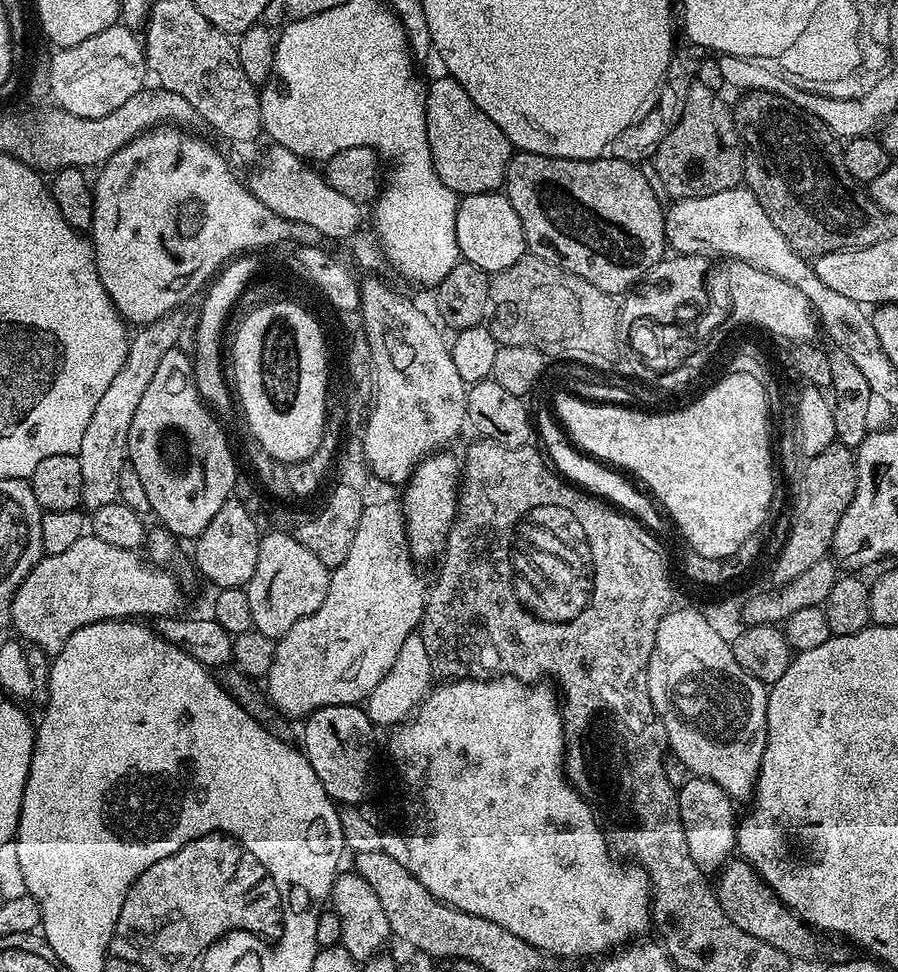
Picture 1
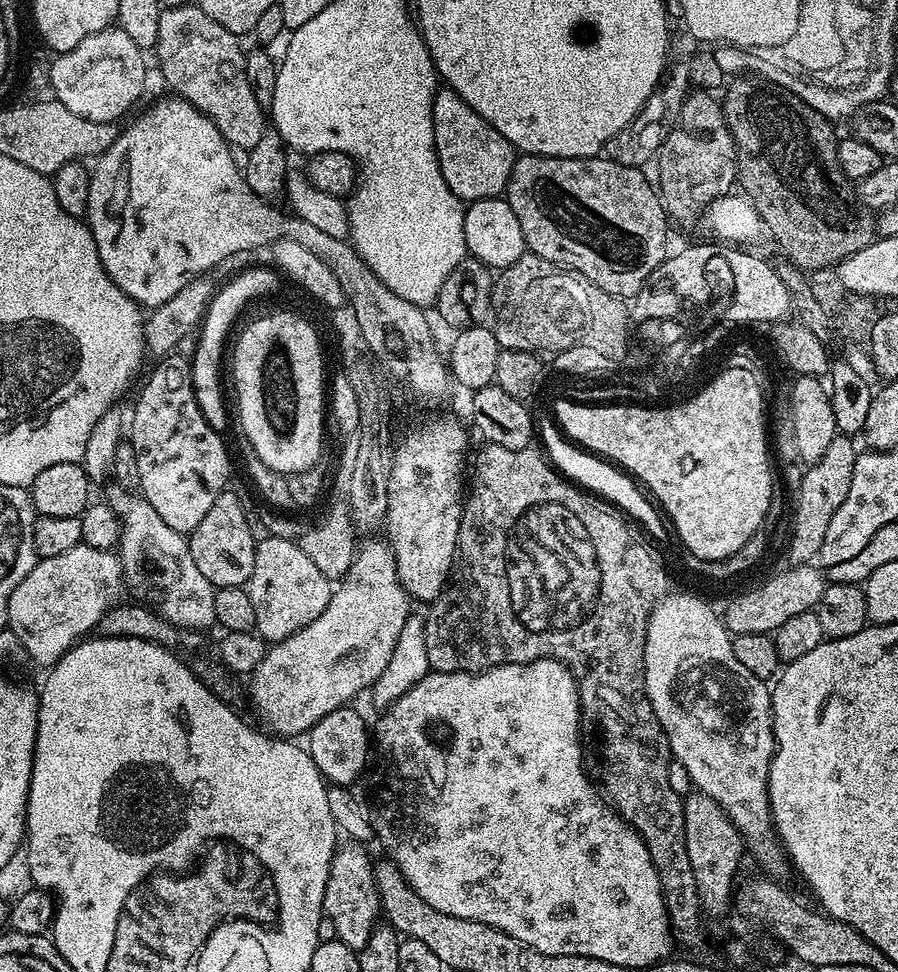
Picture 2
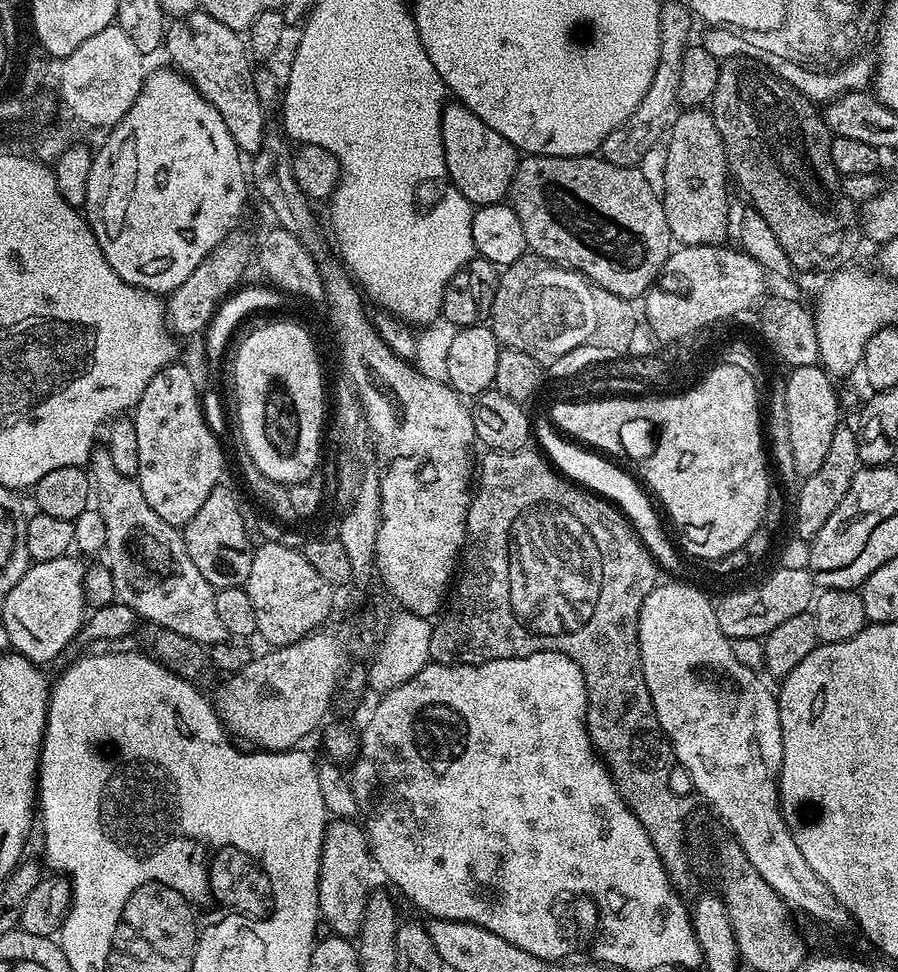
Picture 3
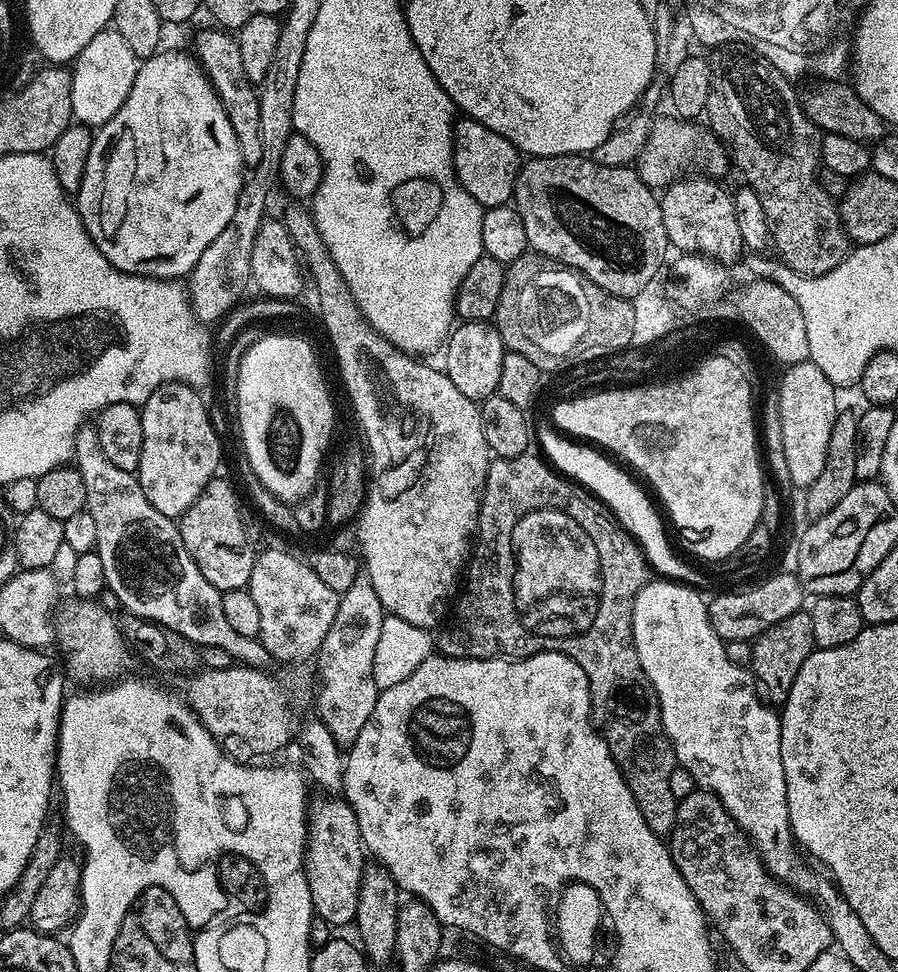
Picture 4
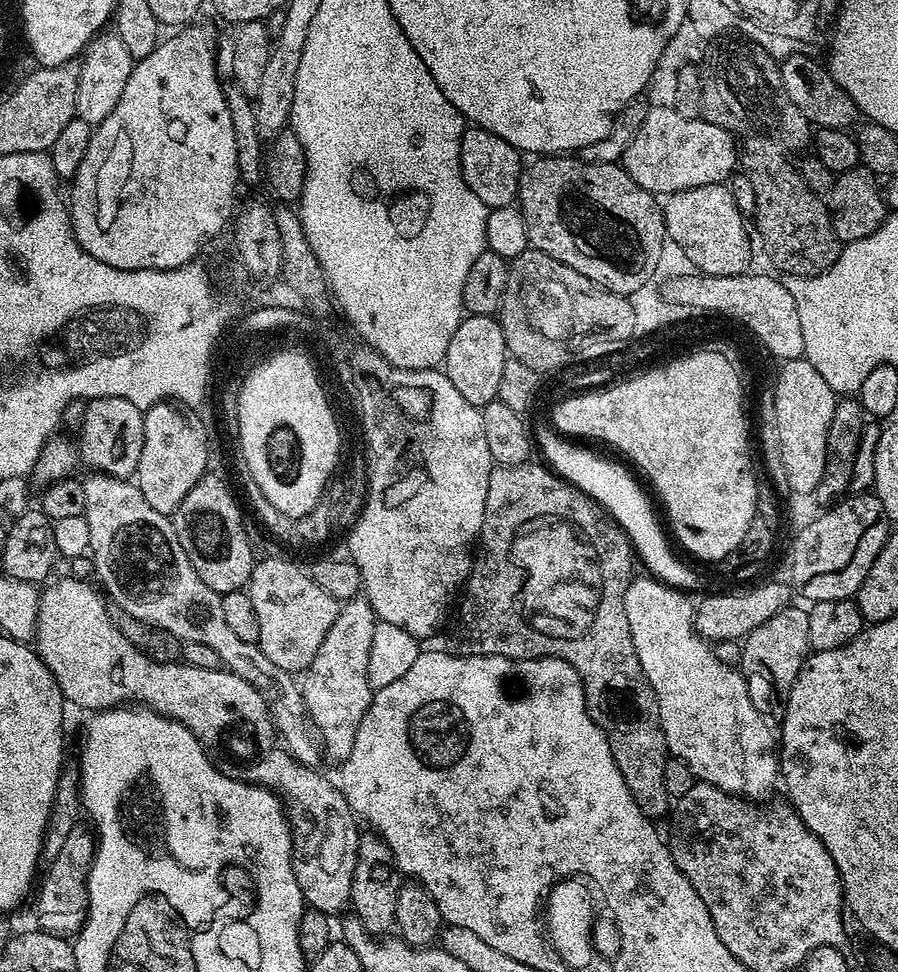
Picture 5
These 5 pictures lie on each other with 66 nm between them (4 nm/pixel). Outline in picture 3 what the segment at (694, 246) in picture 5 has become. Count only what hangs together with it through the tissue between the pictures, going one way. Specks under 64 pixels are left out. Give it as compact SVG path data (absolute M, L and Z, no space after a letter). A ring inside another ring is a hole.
M702 130L697 136L678 137L668 148L668 157L664 160L662 199L673 241L681 245L724 244L729 239L730 180L724 175L724 164L721 163L722 147L716 135Z

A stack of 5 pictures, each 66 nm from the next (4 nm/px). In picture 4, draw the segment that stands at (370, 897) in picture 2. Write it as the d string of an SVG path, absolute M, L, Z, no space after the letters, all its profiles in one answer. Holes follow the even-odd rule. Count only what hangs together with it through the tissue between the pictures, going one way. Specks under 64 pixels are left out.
M324 794L321 800L313 799L308 810L308 847L304 850L304 867L308 873L308 885L312 891L312 910L328 924L351 925L358 910L358 890L366 867L366 849L358 830L358 818L347 800L332 794Z

